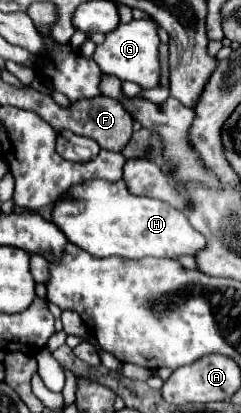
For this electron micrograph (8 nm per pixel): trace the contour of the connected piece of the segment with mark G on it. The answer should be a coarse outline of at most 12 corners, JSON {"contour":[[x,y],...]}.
{"contour":[[119,24],[95,48],[103,74],[160,83],[157,24]]}

